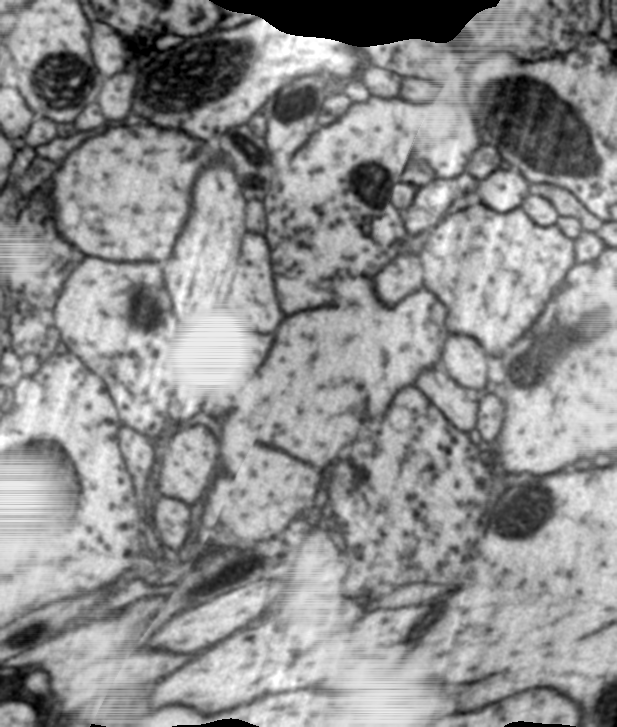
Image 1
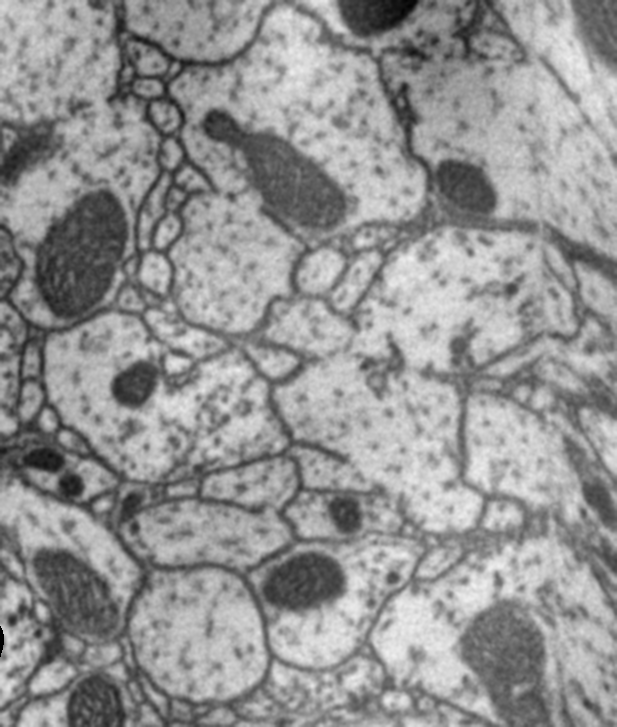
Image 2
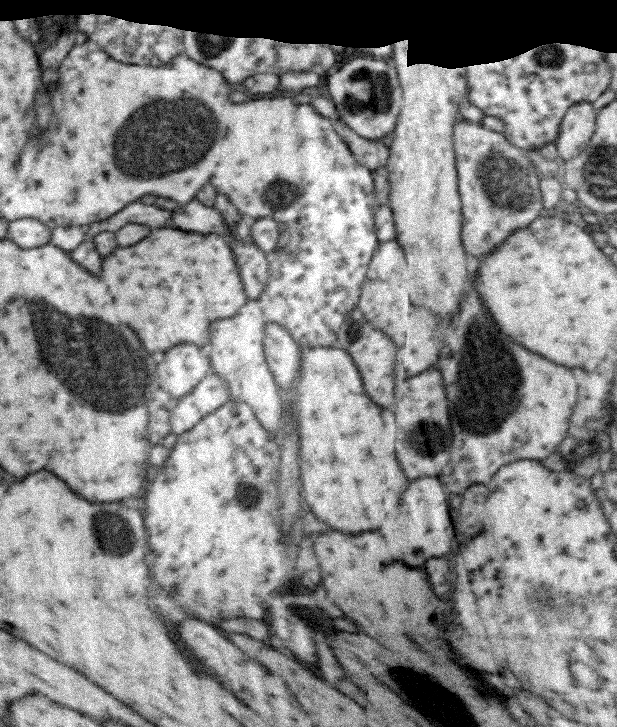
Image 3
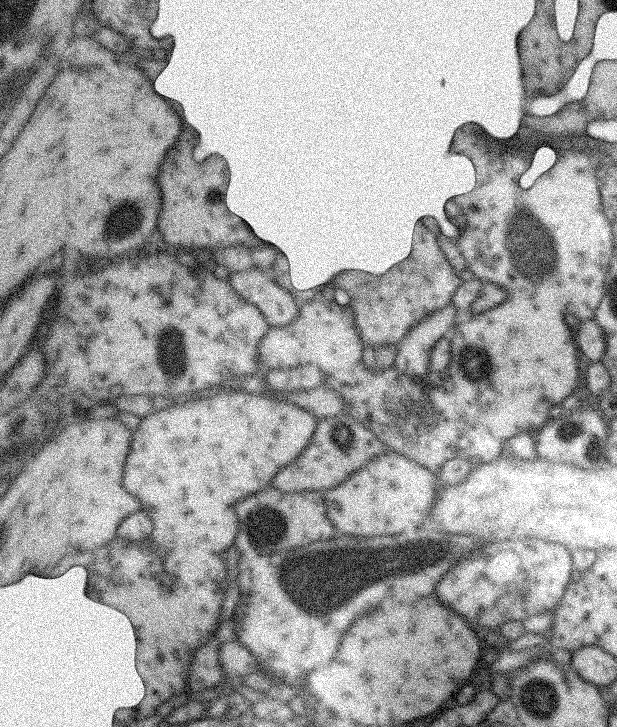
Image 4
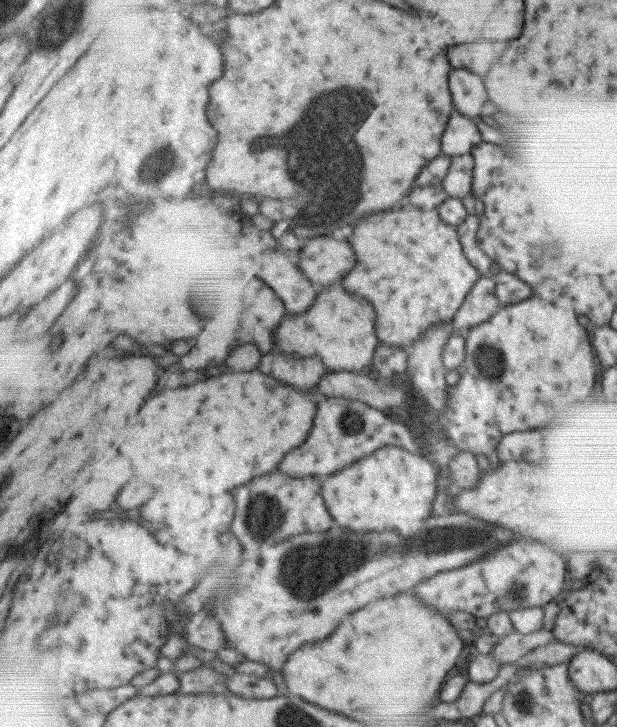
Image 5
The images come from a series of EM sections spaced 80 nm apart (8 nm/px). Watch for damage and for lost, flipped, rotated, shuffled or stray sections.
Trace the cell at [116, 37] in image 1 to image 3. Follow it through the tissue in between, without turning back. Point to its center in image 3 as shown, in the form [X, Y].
[576, 131]

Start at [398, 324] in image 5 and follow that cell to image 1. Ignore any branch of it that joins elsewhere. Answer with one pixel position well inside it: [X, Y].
[492, 272]

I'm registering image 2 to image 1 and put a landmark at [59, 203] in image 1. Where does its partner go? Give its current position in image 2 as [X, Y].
[218, 684]

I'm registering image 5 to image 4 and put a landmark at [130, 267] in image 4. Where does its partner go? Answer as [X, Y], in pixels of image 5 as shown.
[174, 201]

